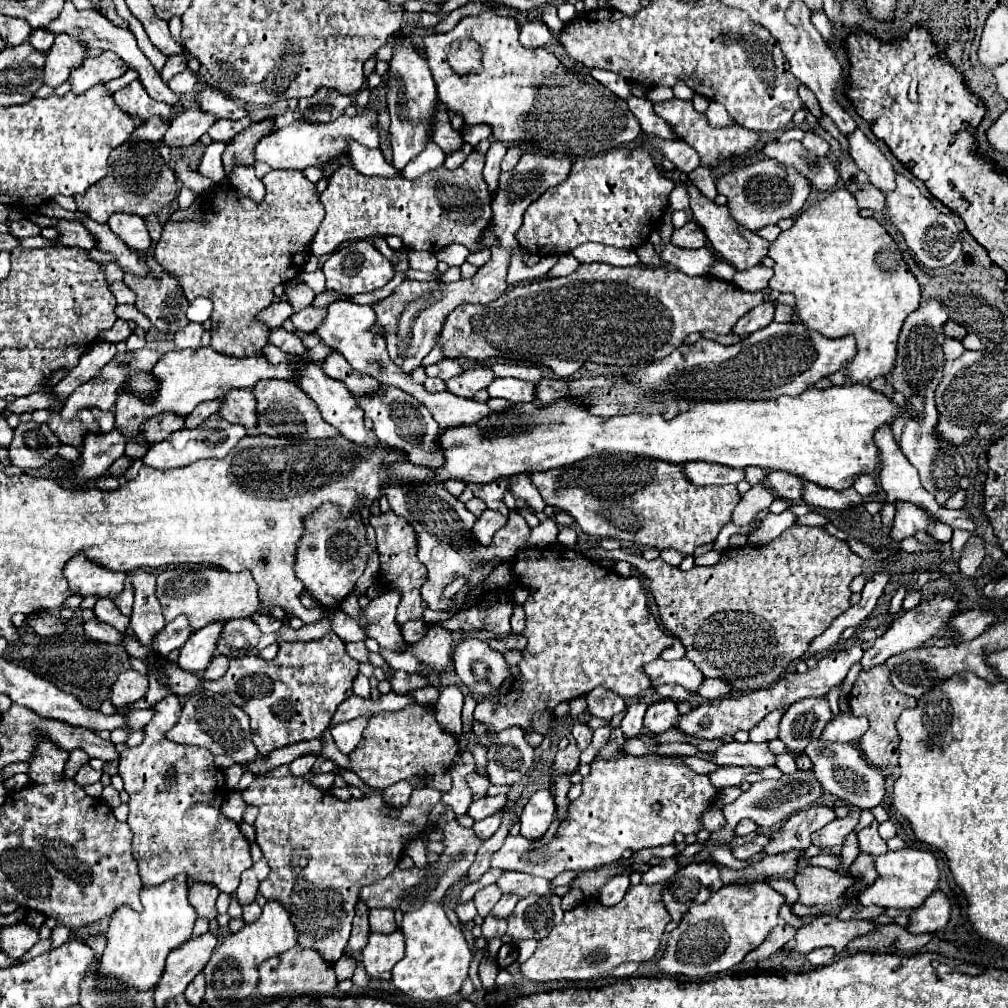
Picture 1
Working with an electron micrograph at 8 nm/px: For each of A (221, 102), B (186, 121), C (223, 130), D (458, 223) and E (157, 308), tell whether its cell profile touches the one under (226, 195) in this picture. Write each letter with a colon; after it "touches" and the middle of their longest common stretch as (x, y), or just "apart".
A: apart
B: apart
C: apart
D: touches (320, 222)
E: touches (174, 275)

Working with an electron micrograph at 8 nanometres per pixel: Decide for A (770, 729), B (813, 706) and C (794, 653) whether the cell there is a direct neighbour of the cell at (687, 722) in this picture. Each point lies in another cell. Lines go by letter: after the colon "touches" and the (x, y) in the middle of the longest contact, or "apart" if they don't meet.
A: touches (765, 717)
B: touches (804, 697)
C: touches (761, 687)

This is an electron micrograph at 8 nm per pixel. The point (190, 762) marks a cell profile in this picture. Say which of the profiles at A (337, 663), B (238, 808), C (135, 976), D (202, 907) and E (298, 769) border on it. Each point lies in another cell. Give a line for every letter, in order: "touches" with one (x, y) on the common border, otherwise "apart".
A: touches (166, 694)
B: touches (224, 814)
C: touches (168, 879)
D: touches (206, 882)
E: apart

